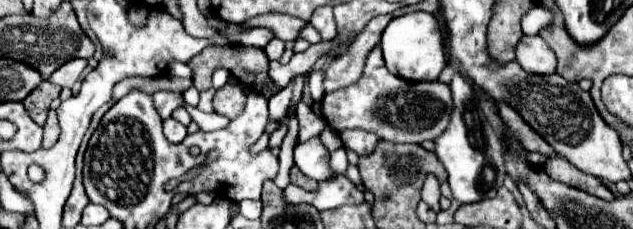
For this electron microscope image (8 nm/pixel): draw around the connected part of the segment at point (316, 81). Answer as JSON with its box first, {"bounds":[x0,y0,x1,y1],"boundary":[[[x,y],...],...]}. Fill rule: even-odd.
{"bounds":[309,71,325,103],"boundary":[[[321,71],[309,73],[309,89],[311,89],[311,95],[313,95],[313,99],[315,99],[317,103],[323,101],[325,91],[323,91],[323,73],[321,73]]]}

